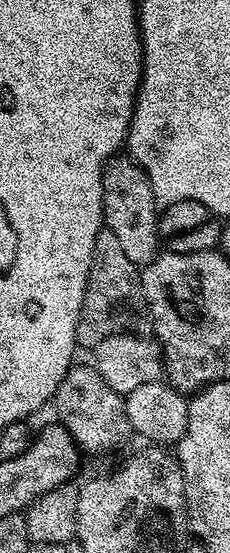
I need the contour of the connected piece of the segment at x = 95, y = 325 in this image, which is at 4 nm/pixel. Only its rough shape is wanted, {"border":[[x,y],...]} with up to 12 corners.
{"border":[[99,231],[77,346],[147,326],[139,268]]}

